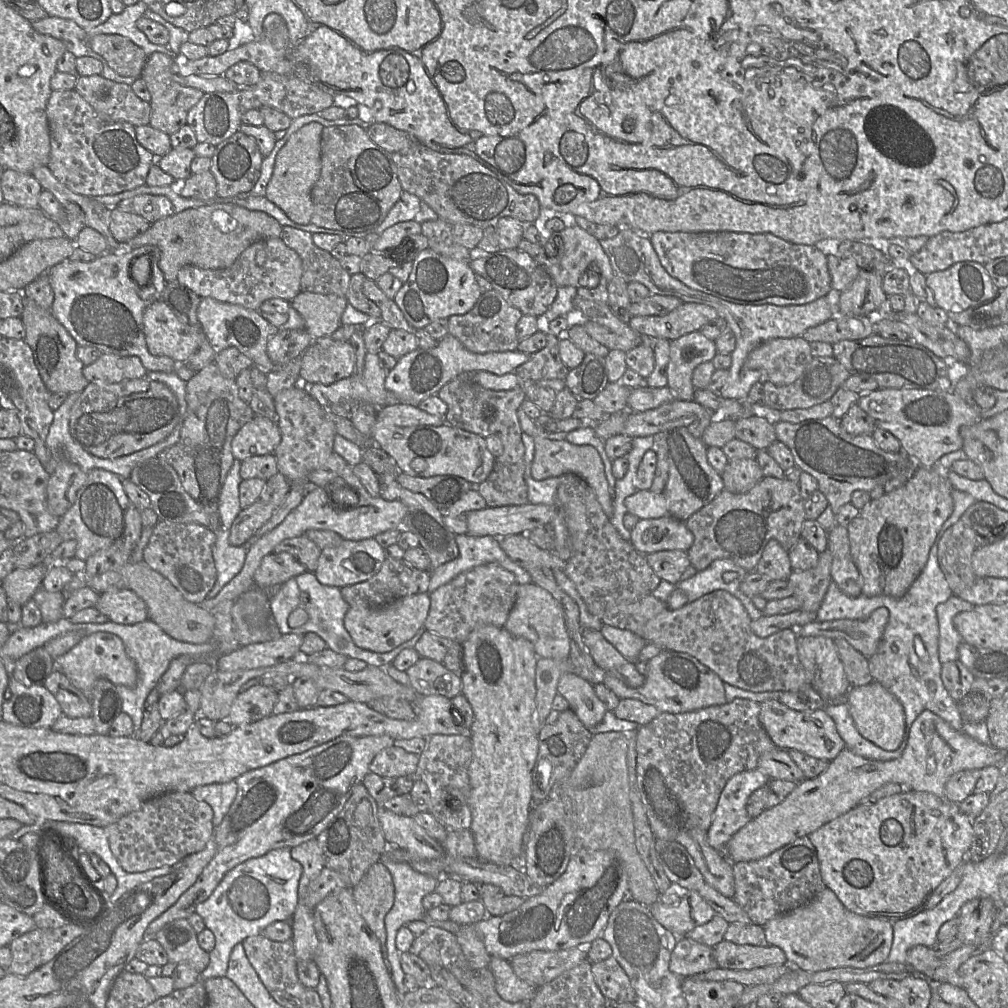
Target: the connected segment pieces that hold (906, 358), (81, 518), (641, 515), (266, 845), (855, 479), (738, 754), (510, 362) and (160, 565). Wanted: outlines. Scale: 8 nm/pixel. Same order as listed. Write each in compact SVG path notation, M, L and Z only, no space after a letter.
M875 333L863 339L842 340L833 346L833 356L850 372L851 375L870 377L874 379L879 388L914 388L934 391L953 392L953 383L948 377L948 364L932 351L917 343L912 338L909 340L887 339Z
M93 469L88 472L75 502L60 518L55 530L62 541L77 542L75 558L84 562L101 550L131 554L142 533L141 513L128 499L118 475L103 469Z
M636 490L624 500L628 513L639 519L660 518L669 515L664 493Z
M341 735L267 766L249 770L237 777L237 795L221 824L214 827L217 852L195 883L159 917L144 933L144 940L155 935L167 923L188 918L196 906L207 900L225 874L238 864L263 856L278 848L293 848L316 837L343 809L355 785L370 772L374 757L394 744L387 736L353 737Z
M832 415L799 423L774 420L774 427L777 439L791 450L795 465L817 479L818 490L825 495L836 515L844 504L851 502L854 491L871 492L876 486L885 485L905 467L912 466L912 458L903 451L886 452L877 445L873 435L848 433L841 419Z
M737 698L731 702L726 702L722 705L705 707L699 710L684 712L684 713L660 713L649 724L641 726L637 730L636 750L637 750L637 786L641 801L644 805L646 815L651 827L651 830L656 839L674 840L681 832L689 831L694 828L699 828L707 833L711 826L713 815L720 797L728 780L737 773L756 769L760 757L777 748L759 720L760 703L755 701Z
M447 334L431 349L417 348L397 359L385 379L385 388L392 392L400 403L418 406L424 399L436 395L449 381L462 373L487 371L496 375L514 372L529 359L529 354L515 351L473 353L467 350L454 336Z
M158 521L143 552L144 562L165 577L189 602L202 603L216 582L216 568L212 547L216 533L196 523L173 523Z

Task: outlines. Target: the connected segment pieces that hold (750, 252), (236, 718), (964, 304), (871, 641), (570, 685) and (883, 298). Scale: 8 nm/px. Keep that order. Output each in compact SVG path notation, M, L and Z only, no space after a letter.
M658 231L648 237L669 275L728 302L803 305L832 289L827 256L814 245L792 243L771 233Z
M259 682L238 693L227 719L224 720L233 727L259 721L273 714L277 697L277 691Z
M961 261L926 275L936 305L945 311L965 310L994 297L998 288L983 264Z
M882 606L875 609L868 618L863 620L813 621L797 628L797 630L799 636L825 636L834 640L845 639L856 650L869 658L878 650L889 616L889 610Z
M574 672L563 674L558 682L558 693L569 703L569 708L589 730L599 724L607 711L605 704L597 697L594 685Z
M861 269L853 283L841 292L840 314L868 316L878 310L889 298L882 281L882 275Z

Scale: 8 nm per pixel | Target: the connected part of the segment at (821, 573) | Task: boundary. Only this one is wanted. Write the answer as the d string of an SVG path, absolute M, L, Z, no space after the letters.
M827 548L820 553L817 565L808 570L793 570L788 577L792 596L800 602L800 609L818 612L832 581L832 554Z

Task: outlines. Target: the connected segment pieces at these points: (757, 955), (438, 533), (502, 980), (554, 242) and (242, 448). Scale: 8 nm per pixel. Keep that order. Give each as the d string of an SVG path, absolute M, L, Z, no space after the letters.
M723 939L712 947L713 956L720 968L749 970L788 963L786 954L777 946L740 945Z
M384 473L379 477L380 497L387 501L399 501L407 507L401 531L415 534L421 547L430 559L430 572L459 556L455 534L445 525L444 516L424 495L403 488L395 479L394 473Z
M491 956L489 968L495 978L495 989L508 1002L531 1001L538 988L521 980L508 960Z
M578 225L574 227L565 226L562 231L548 235L544 248L548 257L546 270L557 287L573 286L577 288L580 278L592 264L598 267L600 278L603 278L608 283L615 276L610 259L603 250L599 240Z
M255 415L232 440L234 459L241 462L252 457L274 454L280 444L281 433L277 423Z

